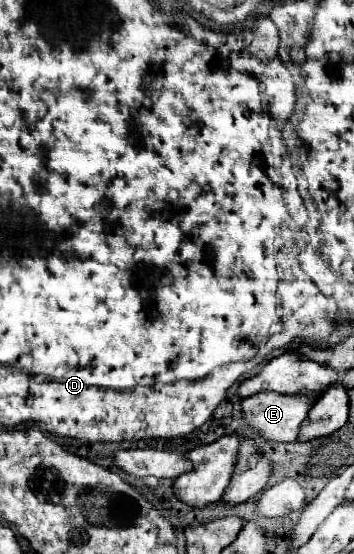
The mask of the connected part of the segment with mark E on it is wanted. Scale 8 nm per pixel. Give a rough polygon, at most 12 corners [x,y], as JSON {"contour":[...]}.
{"contour":[[258,392],[244,418],[270,442],[294,442],[314,400]]}

